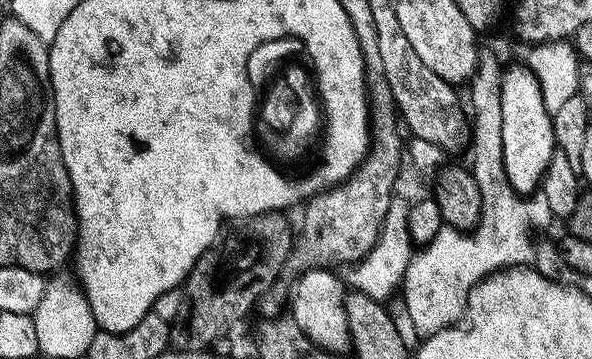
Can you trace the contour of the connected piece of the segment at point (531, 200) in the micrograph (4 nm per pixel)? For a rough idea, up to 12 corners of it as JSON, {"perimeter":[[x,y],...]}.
{"perimeter":[[502,72],[469,79],[471,231],[443,224],[410,259],[402,299],[425,340],[455,325],[488,274],[531,265],[554,222],[504,169]]}

